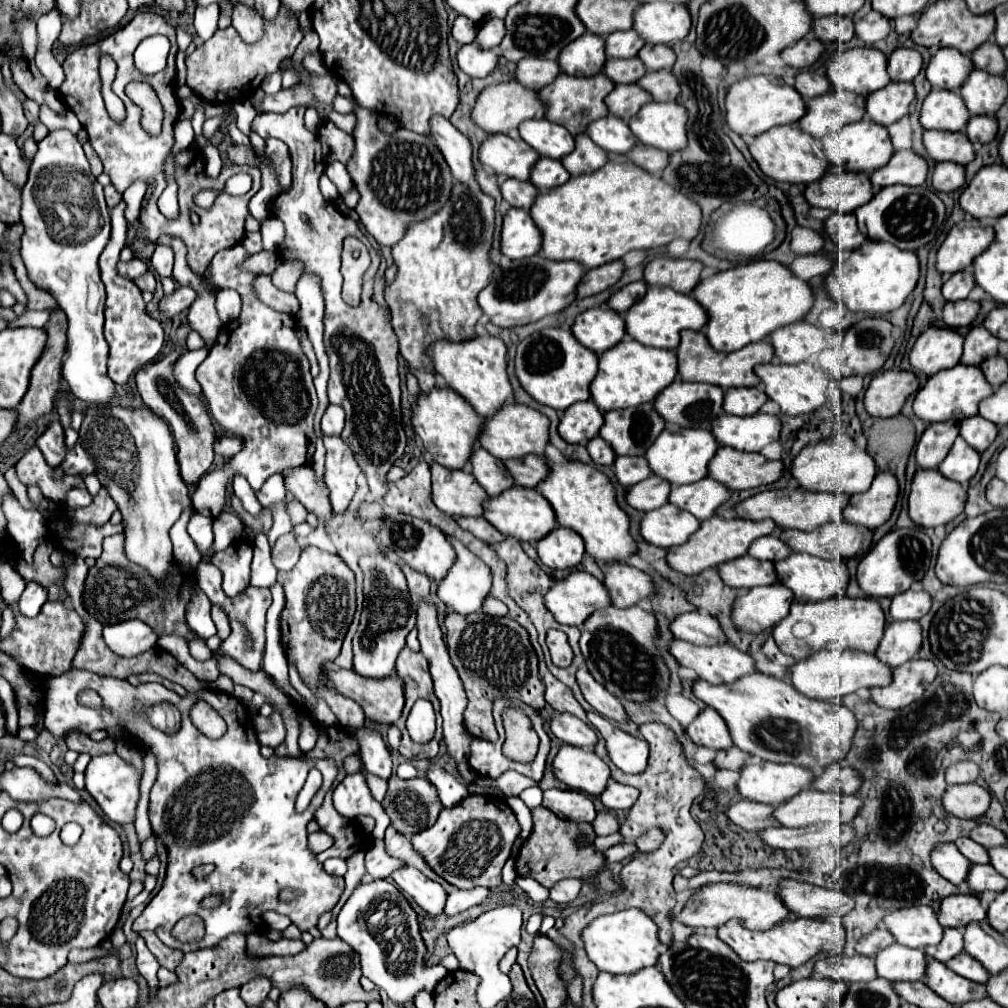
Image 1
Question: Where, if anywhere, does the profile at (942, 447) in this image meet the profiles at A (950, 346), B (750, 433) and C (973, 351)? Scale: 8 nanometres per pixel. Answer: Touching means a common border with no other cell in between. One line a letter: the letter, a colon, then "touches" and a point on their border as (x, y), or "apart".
A: apart
B: apart
C: apart

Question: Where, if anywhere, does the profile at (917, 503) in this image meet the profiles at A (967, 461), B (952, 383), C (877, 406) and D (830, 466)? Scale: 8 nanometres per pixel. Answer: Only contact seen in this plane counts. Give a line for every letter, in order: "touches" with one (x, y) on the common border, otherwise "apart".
A: touches (947, 477)
B: apart
C: apart
D: apart

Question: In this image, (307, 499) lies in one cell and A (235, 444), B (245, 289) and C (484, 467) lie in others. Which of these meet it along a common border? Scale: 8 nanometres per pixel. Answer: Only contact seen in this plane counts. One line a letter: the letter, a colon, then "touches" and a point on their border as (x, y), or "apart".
A: apart
B: touches (295, 465)
C: apart

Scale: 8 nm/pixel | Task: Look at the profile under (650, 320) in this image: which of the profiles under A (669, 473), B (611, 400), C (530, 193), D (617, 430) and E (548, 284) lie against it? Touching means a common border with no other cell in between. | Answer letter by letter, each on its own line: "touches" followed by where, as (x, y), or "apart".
A: apart
B: touches (648, 346)
C: apart
D: apart
E: apart

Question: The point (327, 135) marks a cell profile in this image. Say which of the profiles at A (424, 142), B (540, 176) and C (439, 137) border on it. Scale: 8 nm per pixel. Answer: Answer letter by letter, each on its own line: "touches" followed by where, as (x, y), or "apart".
A: touches (353, 148)
B: apart
C: apart

